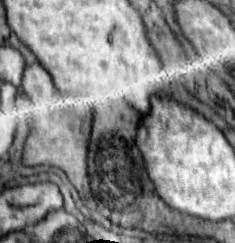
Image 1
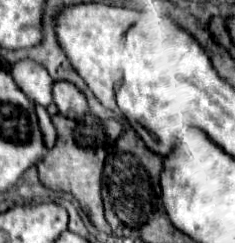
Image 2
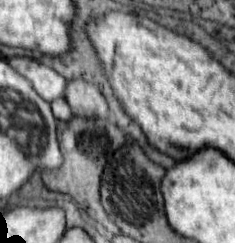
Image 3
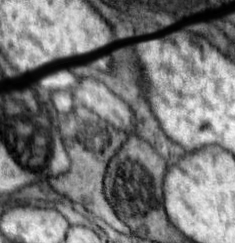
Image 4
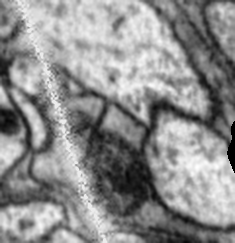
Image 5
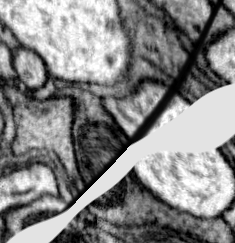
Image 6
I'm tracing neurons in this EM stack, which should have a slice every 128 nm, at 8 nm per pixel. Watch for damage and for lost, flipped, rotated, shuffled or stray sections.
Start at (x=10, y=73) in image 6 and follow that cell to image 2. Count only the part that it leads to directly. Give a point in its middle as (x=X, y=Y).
(x=33, y=78)

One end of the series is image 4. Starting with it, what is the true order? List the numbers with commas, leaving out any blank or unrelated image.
4, 3, 2, 5, 1, 6

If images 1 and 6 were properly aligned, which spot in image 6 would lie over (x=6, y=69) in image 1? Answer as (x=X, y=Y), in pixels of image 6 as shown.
(x=11, y=67)

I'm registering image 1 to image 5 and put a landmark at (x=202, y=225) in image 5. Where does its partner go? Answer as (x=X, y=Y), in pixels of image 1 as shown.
(x=207, y=228)

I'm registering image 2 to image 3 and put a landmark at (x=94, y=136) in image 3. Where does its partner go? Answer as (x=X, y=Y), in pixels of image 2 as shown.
(x=97, y=138)

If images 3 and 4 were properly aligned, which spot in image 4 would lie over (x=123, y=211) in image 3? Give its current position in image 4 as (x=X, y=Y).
(x=122, y=202)

